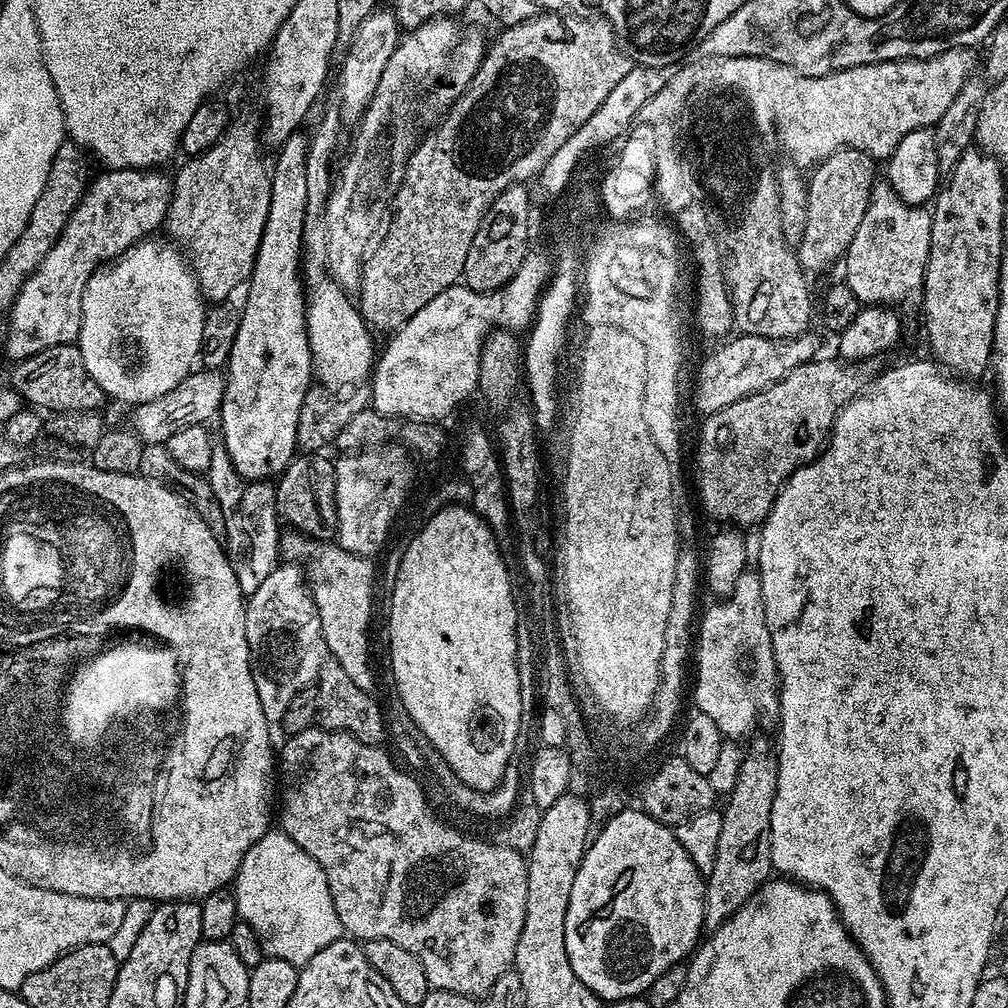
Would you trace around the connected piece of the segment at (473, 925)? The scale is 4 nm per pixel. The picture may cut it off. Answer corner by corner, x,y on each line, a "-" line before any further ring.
313,726
285,739
284,749
278,752
278,824
295,844
326,874
334,906
338,910
340,927
349,937
357,941
386,938
406,946
422,962
426,978
432,988
450,990
454,994
483,998
488,995
490,986
498,982
503,972
513,967
518,950
518,938
522,934
522,922
526,918
526,882
528,881
528,861
525,853
516,851
507,843
492,845
488,840
476,836
463,836
456,828
451,828
444,820
436,817
434,809
428,805
420,784
408,772
403,772
383,751
383,747
363,744
348,732
331,732
329,728

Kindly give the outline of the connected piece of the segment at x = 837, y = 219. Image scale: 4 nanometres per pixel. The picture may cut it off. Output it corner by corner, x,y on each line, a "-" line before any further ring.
838,148
817,163
808,178
807,220
802,242
796,246
800,264
809,273
836,263
848,251
854,232
862,222
875,178
873,157
858,148

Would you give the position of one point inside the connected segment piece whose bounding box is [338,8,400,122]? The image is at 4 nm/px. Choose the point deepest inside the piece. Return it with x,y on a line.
374,42

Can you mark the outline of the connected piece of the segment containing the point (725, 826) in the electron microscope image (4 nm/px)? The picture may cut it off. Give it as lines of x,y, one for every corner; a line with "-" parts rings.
748,752
740,760
740,769
736,772
736,785
732,788
732,793
728,796
728,801
722,804
722,834
718,838
718,854
714,854
714,870
710,870
706,874
706,883
704,886
704,928
715,930
717,926
724,923
745,900
751,897
756,891
758,885
769,879
772,867
772,851
770,850
770,814
772,813
772,803
774,802
774,794
776,793
776,761
777,757
772,756
768,752

